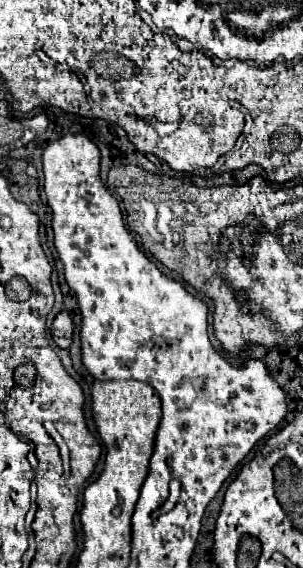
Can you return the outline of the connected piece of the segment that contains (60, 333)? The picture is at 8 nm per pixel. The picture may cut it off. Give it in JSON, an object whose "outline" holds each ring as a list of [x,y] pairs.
{"outline":[[[61,311],[53,325],[51,325],[51,335],[53,335],[53,341],[61,347],[61,349],[67,349],[71,345],[71,337],[73,337],[73,321],[69,317],[67,311]]]}

